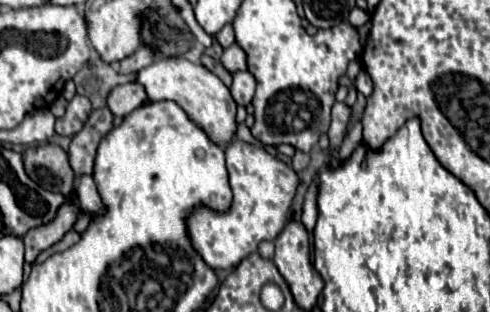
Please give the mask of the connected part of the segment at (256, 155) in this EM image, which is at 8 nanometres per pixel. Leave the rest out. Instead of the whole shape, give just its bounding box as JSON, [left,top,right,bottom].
[187,140,299,270]

